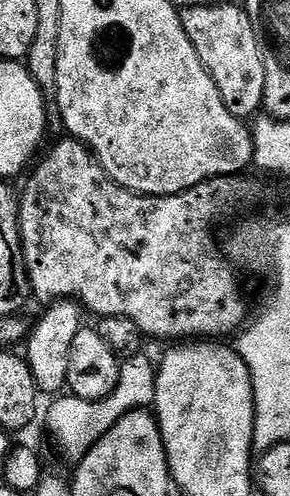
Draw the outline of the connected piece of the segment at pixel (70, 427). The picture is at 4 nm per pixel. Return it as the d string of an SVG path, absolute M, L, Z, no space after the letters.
M146 354L130 356L120 366L119 384L117 389L108 399L102 399L99 403L90 403L79 399L75 395L67 393L56 398L55 404L47 411L47 427L55 431L59 438L59 447L72 461L78 461L95 446L104 433L107 432L117 420L130 411L142 408L144 405L154 404L155 401L155 377L156 364L146 359Z

